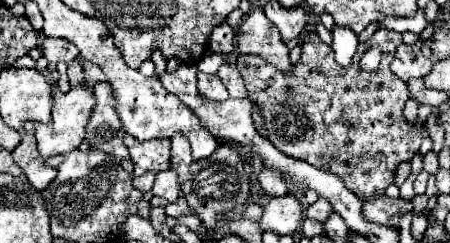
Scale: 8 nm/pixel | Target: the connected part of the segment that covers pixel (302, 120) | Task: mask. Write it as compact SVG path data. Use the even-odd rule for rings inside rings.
M379 28L365 44L359 44L351 66L341 68L335 62L331 46L321 42L315 32L309 32L305 42L301 44L301 60L299 64L293 66L293 70L281 72L273 68L269 62L265 62L261 56L253 56L253 54L239 54L237 68L245 80L249 98L261 108L265 116L265 130L269 142L277 150L289 154L291 158L305 160L315 168L341 176L341 180L353 194L367 200L369 196L385 194L387 186L395 182L397 166L405 160L411 160L419 150L423 138L429 136L429 132L423 126L411 124L403 116L403 106L409 100L407 84L401 78L397 78L389 68L399 44L401 44L399 32ZM369 46L379 46L383 50L381 64L375 72L365 72L359 66L359 60Z

